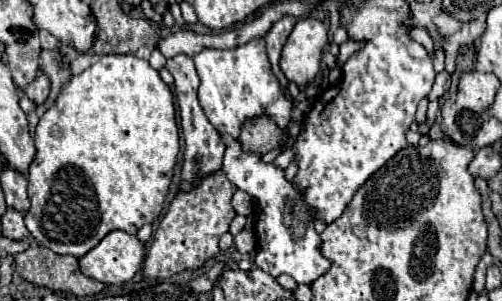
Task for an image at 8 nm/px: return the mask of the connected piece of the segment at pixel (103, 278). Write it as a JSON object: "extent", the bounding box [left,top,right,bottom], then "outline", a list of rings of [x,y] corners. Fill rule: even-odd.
{"extent":[78,230,144,284],"outline":[[[114,230],[102,238],[102,244],[92,248],[78,260],[84,276],[104,284],[128,282],[144,262],[144,244],[122,230]]]}

